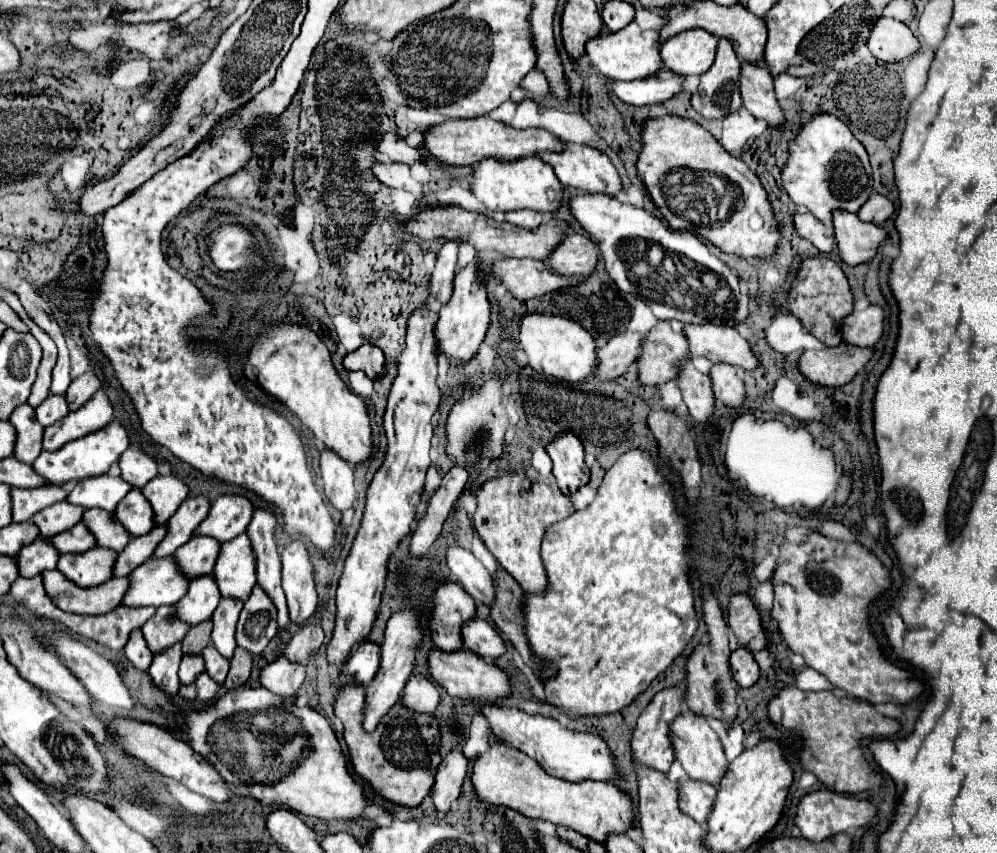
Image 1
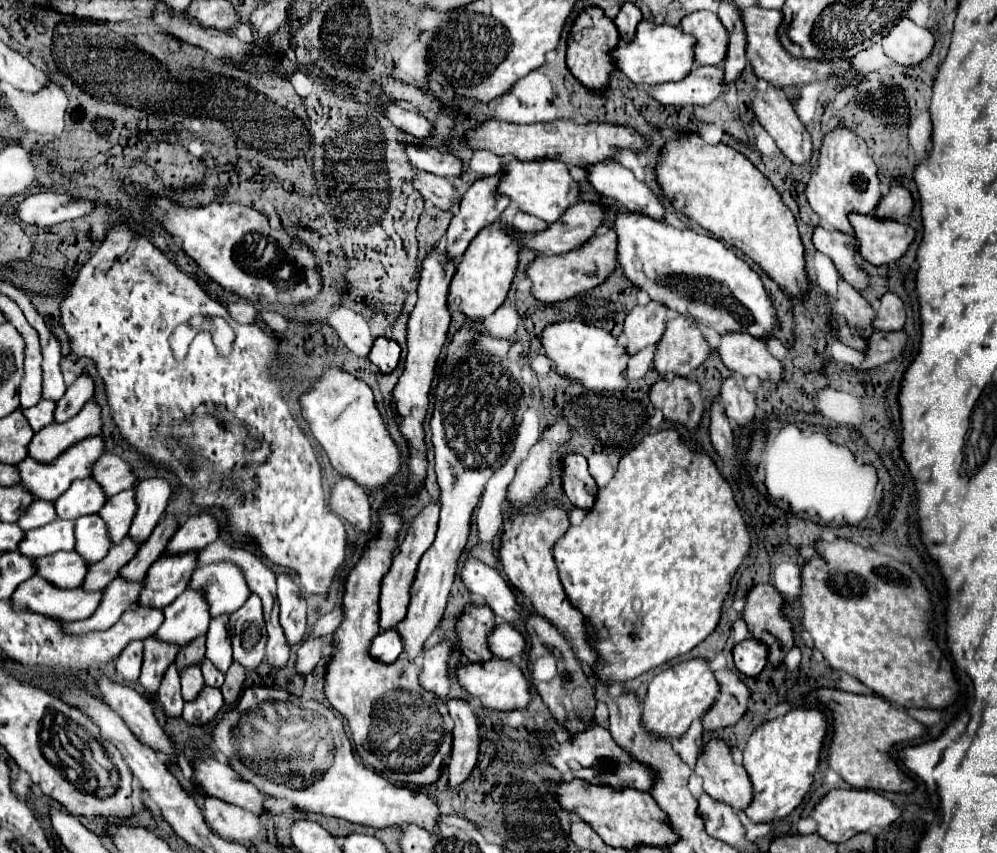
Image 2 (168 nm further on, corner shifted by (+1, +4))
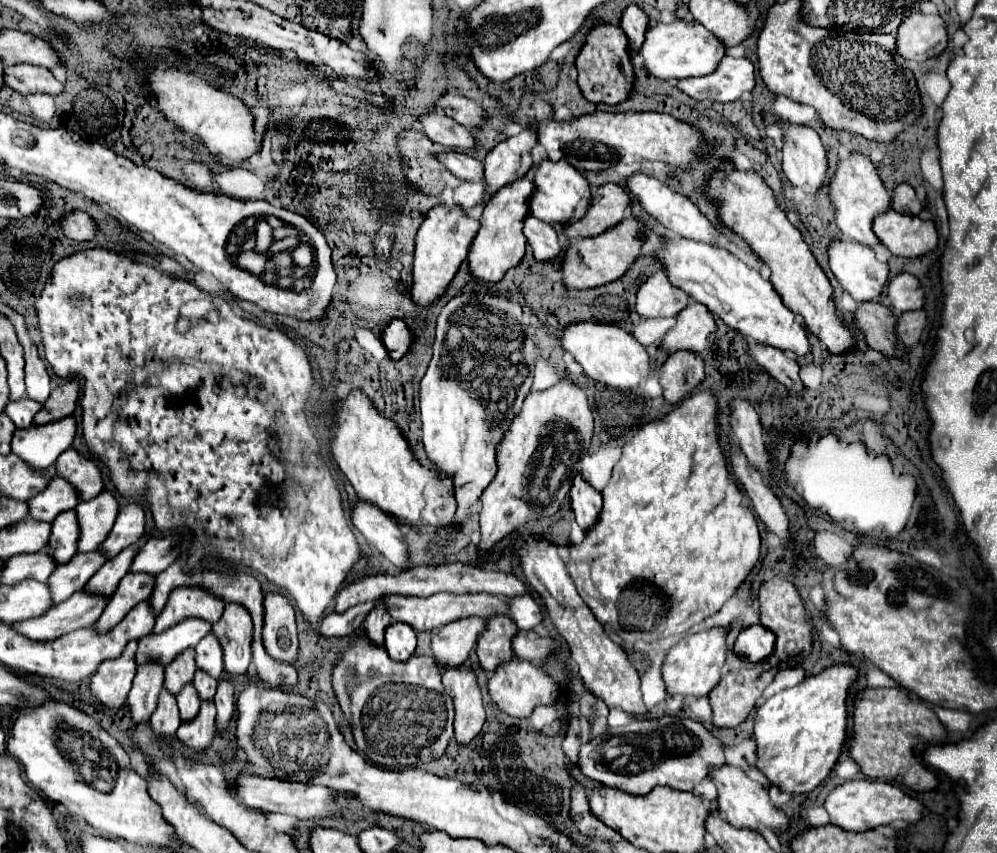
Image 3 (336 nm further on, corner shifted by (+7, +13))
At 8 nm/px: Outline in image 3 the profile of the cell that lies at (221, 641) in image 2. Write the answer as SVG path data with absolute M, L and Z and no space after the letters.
M207 634L197 646L195 646L195 664L199 670L207 672L215 680L223 674L223 658L221 658L221 646L217 646L217 638L213 634Z

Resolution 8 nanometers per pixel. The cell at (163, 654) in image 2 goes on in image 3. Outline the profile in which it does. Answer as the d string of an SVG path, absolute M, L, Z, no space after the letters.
M139 666L133 688L127 698L133 724L147 724L157 708L157 698L163 690L161 666Z

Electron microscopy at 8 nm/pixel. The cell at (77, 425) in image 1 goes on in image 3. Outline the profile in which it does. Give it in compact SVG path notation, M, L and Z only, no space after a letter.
M63 418L61 422L45 426L29 426L25 430L15 430L11 440L11 450L33 470L47 470L65 452L75 438L75 418Z

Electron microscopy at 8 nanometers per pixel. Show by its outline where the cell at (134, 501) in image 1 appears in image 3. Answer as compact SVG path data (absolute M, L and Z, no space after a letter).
M101 492L89 502L77 504L77 522L79 522L79 540L77 552L93 552L109 534L115 518L117 518L119 504L111 492Z

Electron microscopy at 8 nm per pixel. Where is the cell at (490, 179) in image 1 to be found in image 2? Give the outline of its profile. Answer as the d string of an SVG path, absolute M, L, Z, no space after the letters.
M547 159L543 163L505 161L503 173L499 175L497 193L507 195L513 203L519 205L521 211L515 215L515 219L511 223L517 231L547 229L547 223L553 223L555 219L559 219L559 215L567 207L571 207L579 201L579 185L577 185L577 181L571 179L571 175L567 171L567 165L559 163L559 161L551 161L551 159Z

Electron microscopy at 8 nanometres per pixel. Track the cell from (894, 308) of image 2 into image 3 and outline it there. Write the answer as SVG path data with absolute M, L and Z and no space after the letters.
M905 272L889 282L889 300L891 300L891 306L895 312L917 310L923 306L925 292L923 292L917 276Z

